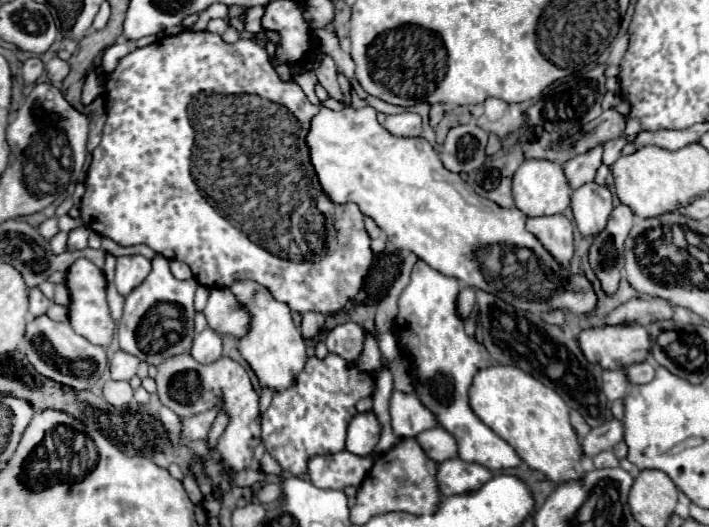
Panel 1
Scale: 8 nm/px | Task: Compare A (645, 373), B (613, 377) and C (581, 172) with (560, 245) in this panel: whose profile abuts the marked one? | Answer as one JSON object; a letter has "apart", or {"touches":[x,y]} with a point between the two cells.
{"A":"apart","B":"apart","C":"apart"}

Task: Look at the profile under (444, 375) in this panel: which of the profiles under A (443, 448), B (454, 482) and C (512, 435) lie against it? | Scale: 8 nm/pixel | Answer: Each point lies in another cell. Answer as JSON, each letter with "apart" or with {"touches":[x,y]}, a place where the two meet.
{"A":{"touches":[453,437]},"B":{"touches":[477,462]},"C":{"touches":[484,422]}}

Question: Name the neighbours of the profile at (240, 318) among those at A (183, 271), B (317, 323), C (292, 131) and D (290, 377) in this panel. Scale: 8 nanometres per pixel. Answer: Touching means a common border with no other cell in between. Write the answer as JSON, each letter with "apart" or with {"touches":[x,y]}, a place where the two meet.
{"A":"apart","B":"apart","C":{"touches":[219,287]},"D":{"touches":[245,309]}}

